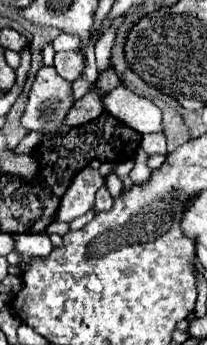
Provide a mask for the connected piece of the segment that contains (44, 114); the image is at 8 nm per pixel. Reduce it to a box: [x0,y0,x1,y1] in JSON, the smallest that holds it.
[22,67,70,131]

